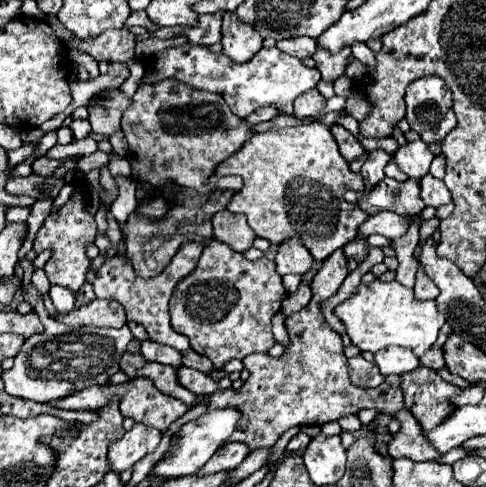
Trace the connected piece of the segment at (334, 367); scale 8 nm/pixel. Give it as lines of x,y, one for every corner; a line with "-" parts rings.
334,251
312,279
312,301
302,311
286,319
290,345
284,349
284,353
280,357
270,357
268,353
252,353
244,357
250,377
244,381
242,389
224,389
208,397
198,397
200,403
208,405
208,409
236,407
240,411
236,433
224,443
248,443
248,451
268,449
286,429
296,425
324,425
362,409
378,409
386,415
396,415
404,407
400,387
392,387
384,381
376,389
362,389
354,387
348,379
342,337
326,325
320,313
320,303
338,291
346,275
346,255
342,251

